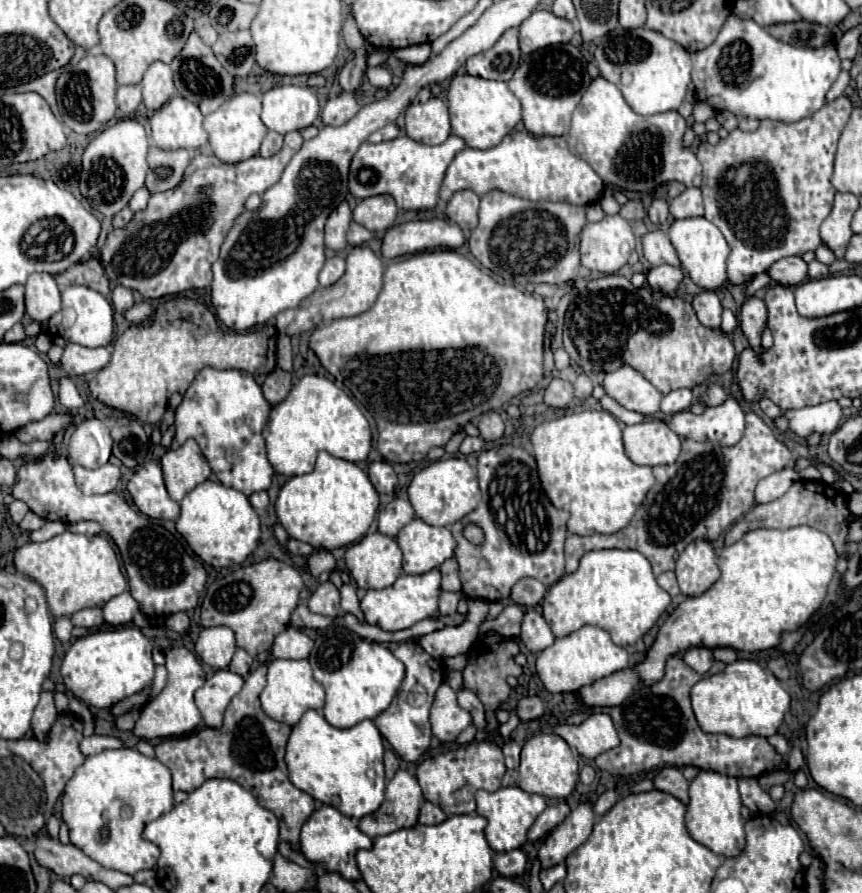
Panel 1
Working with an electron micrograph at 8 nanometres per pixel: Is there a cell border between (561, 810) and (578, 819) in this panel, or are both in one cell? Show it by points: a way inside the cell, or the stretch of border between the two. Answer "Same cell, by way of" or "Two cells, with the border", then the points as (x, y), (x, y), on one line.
Two cells, with the border (539, 843), (553, 828), (556, 828), (569, 816), (572, 808)

